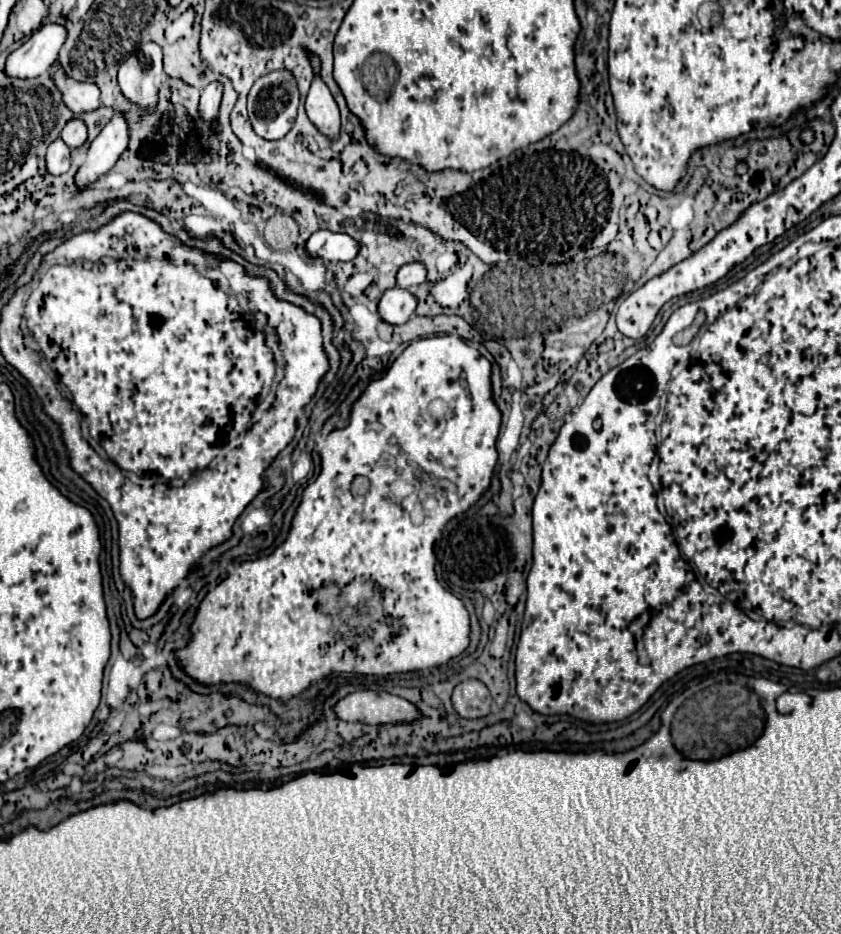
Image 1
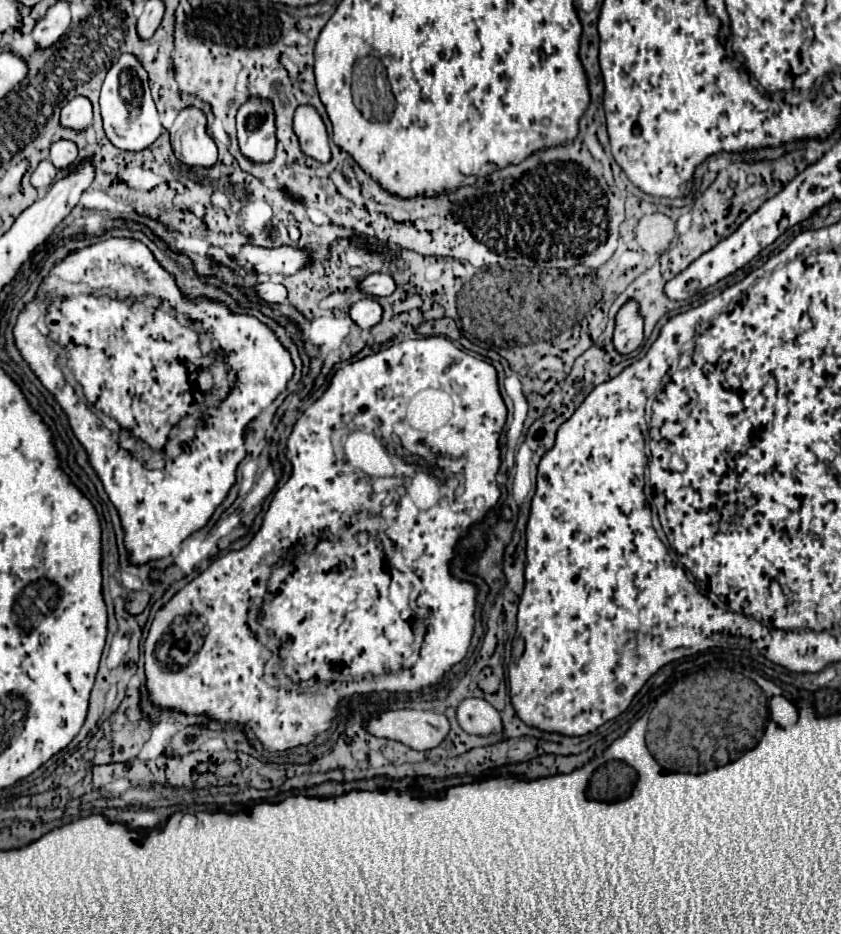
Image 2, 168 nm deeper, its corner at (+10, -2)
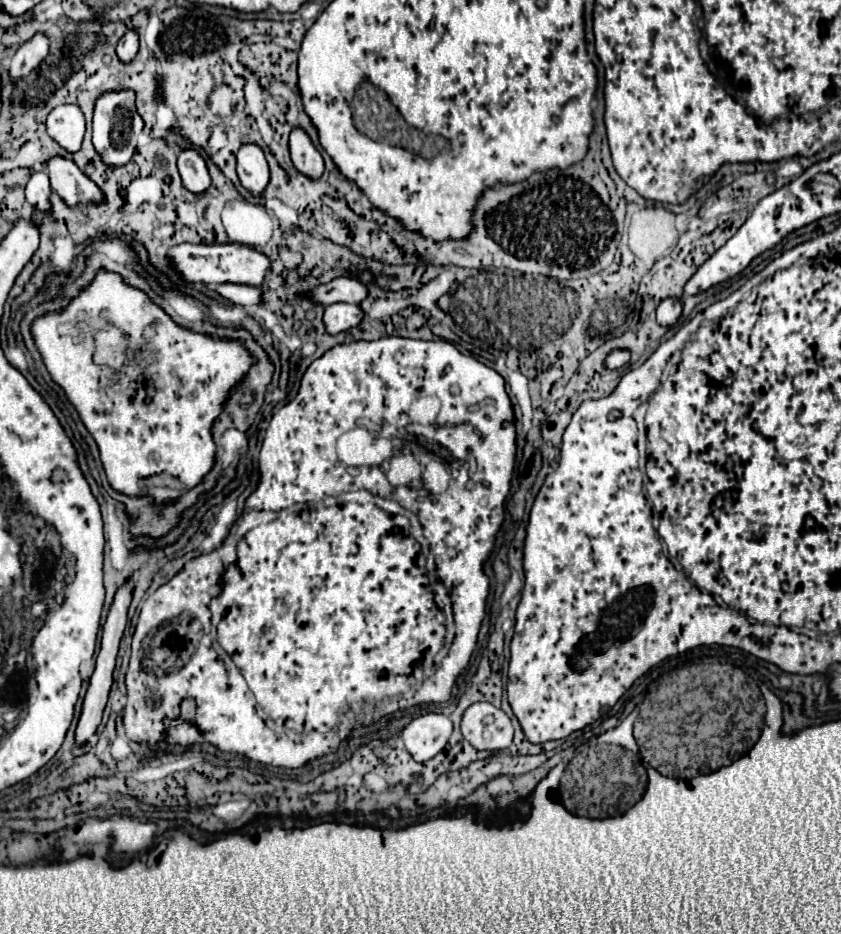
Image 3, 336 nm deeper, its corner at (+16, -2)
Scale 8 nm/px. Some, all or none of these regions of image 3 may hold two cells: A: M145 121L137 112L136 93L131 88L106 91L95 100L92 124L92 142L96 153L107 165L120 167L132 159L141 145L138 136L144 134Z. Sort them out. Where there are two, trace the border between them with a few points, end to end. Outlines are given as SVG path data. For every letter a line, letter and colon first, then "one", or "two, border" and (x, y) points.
A: one

